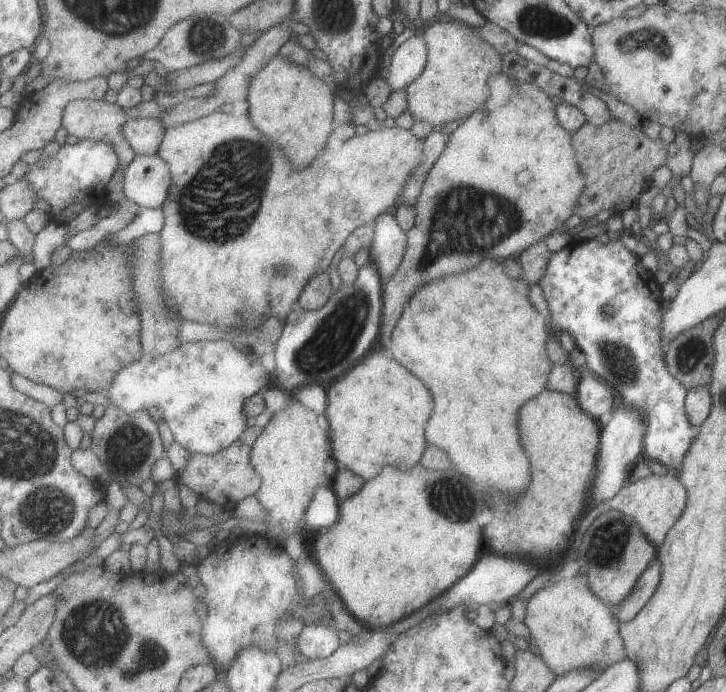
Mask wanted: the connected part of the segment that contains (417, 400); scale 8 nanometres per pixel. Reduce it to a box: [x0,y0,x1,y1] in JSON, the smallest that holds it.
[325,351,432,503]

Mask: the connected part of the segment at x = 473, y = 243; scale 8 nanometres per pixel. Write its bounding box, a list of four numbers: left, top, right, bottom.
[383,72,585,342]

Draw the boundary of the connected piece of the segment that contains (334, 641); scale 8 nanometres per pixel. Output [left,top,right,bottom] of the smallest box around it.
[298,625,343,660]

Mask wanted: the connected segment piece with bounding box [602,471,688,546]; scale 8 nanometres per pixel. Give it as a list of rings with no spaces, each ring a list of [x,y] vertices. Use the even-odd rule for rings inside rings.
[[[669,471],[664,475],[652,474],[648,478],[626,484],[614,498],[602,504],[602,509],[616,508],[624,514],[634,517],[642,532],[655,546],[659,546],[665,542],[666,533],[671,526],[674,526],[674,523],[681,517],[687,500],[687,490],[682,481],[676,472]]]

